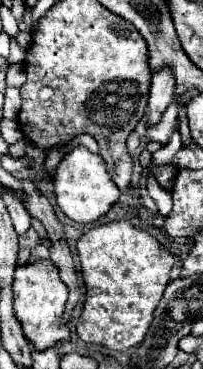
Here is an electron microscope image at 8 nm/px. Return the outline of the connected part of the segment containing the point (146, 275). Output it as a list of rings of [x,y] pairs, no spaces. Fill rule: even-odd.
[[[127,221],[97,225],[77,241],[81,275],[85,281],[85,307],[77,321],[77,335],[85,343],[127,351],[139,345],[151,327],[155,307],[171,281],[175,255],[153,235]]]

